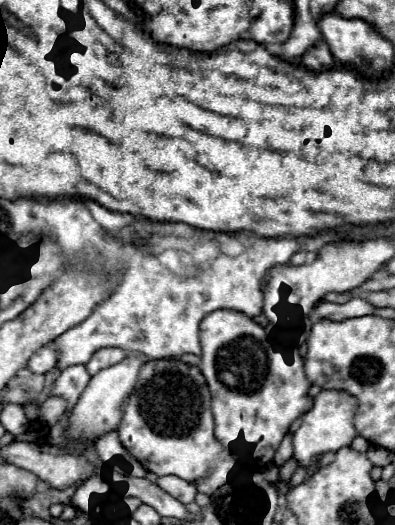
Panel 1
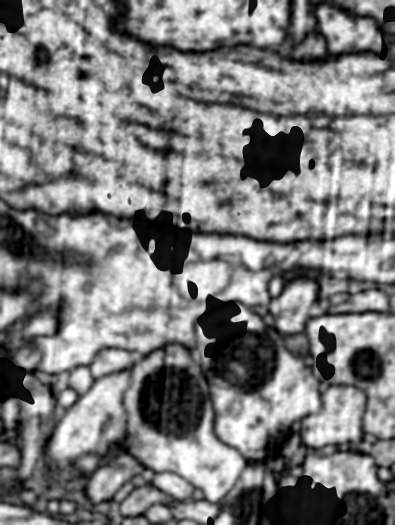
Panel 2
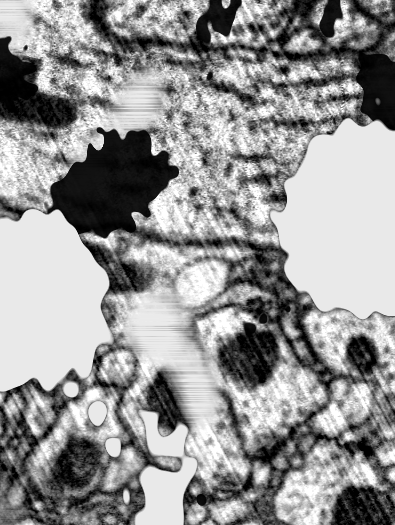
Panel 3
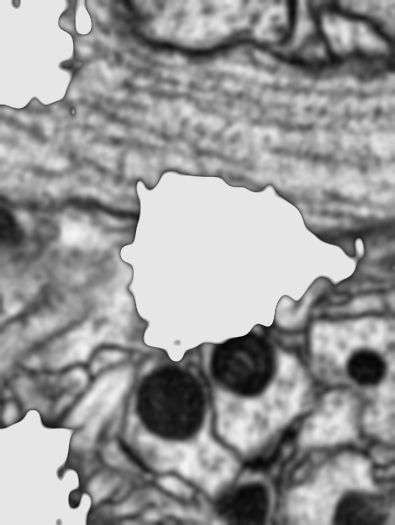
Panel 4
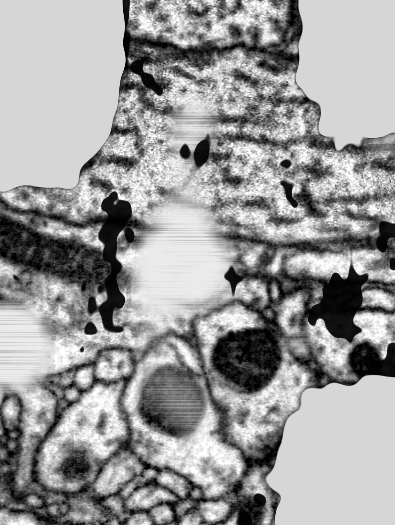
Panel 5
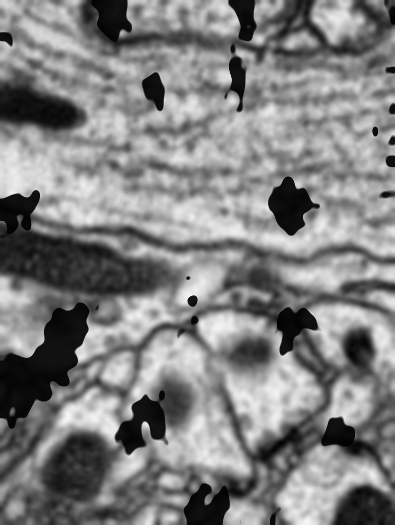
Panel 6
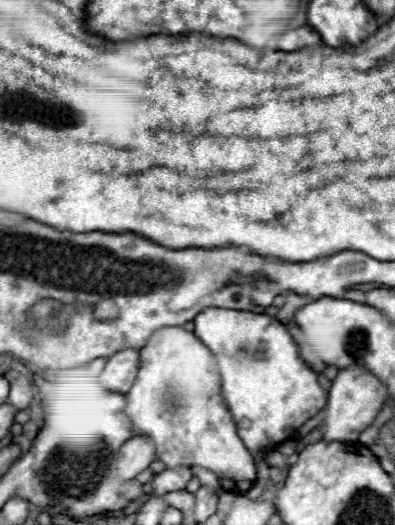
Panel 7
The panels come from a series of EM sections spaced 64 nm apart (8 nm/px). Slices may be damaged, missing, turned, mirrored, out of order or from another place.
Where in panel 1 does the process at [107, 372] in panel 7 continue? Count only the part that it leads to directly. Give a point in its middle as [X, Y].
[105, 358]

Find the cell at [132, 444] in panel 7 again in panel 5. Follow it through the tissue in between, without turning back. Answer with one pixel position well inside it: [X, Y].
[125, 465]

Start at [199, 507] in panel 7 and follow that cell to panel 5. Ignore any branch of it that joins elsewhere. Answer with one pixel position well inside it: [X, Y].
[192, 520]

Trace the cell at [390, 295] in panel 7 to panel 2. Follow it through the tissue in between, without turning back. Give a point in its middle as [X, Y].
[370, 301]

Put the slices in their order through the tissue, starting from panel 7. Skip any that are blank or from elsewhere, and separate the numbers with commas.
7, 6, 3, 5, 2, 4, 1

